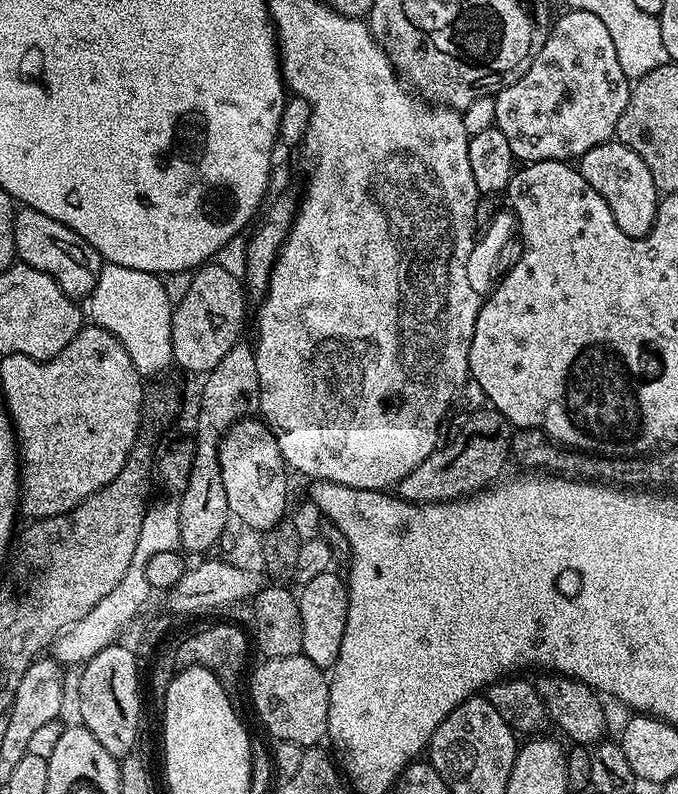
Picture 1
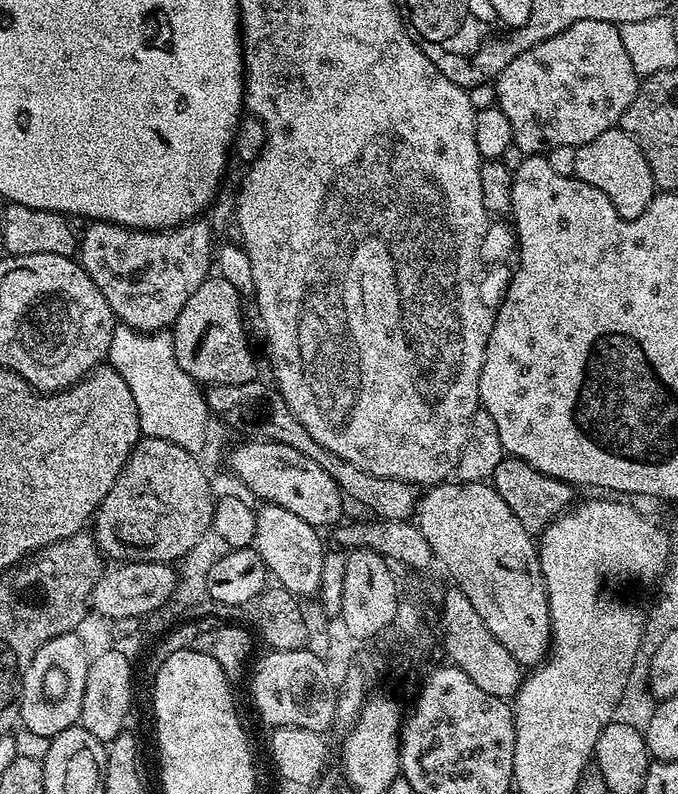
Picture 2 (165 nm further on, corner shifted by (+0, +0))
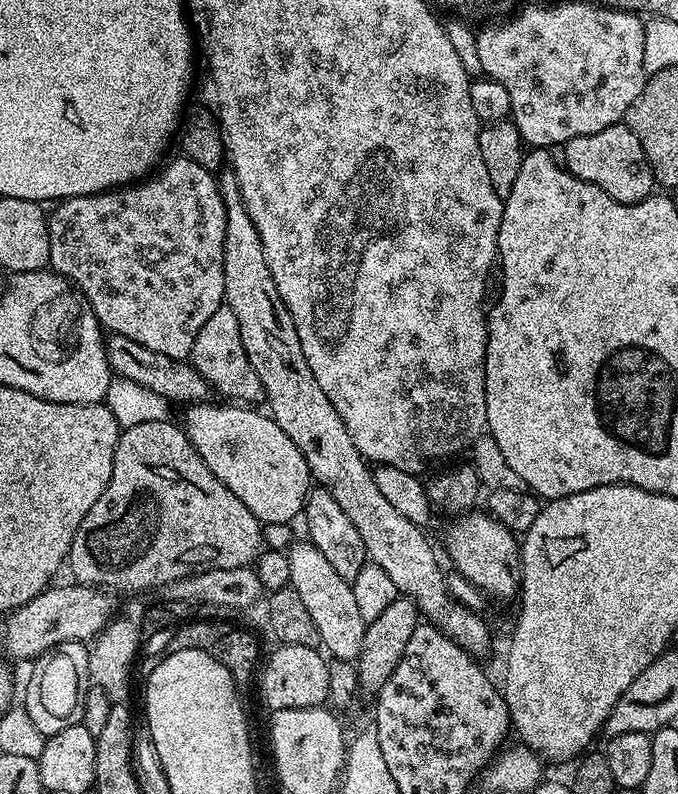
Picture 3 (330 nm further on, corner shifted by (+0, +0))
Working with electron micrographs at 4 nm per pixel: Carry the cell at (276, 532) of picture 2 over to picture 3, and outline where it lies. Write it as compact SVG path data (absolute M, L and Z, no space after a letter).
M311 542L297 543L288 552L290 562L290 587L302 598L314 626L318 626L320 644L329 657L338 660L355 661L362 646L366 621L358 614L349 577L338 574L334 566Z

